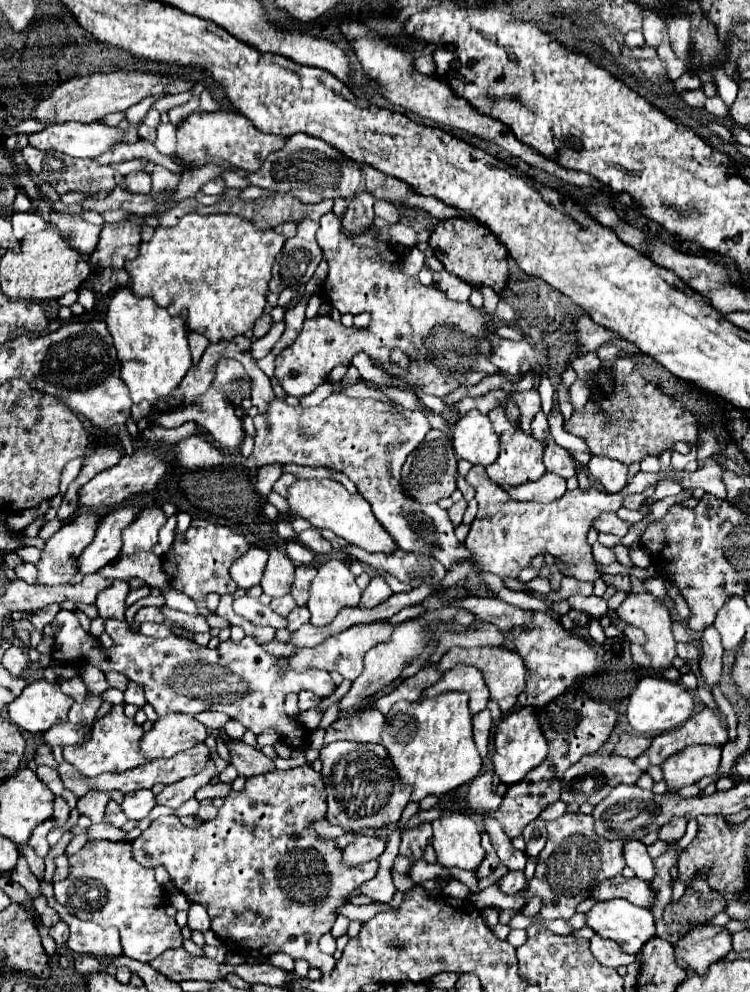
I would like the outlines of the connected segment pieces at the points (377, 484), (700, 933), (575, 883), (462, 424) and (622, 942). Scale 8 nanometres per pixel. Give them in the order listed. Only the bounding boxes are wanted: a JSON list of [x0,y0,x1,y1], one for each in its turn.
[[176,391,470,569],[674,925,732,973],[524,813,626,919],[452,409,498,465],[586,899,656,955]]

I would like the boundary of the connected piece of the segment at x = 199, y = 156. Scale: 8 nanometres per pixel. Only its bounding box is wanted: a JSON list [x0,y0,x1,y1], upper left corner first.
[176,109,286,171]

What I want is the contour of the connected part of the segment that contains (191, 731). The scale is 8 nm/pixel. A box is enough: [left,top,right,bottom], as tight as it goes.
[140,713,208,759]

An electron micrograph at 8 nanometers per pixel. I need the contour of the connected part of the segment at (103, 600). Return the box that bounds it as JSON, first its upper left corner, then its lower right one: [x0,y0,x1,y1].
[96,579,130,619]

